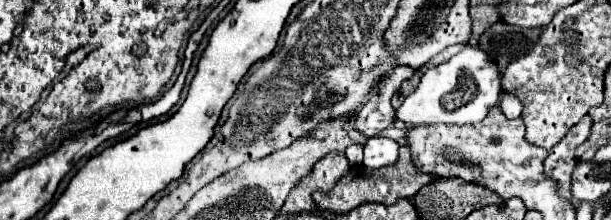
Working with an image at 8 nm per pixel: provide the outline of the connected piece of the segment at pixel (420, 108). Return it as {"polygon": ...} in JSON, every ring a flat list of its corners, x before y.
{"polygon":[[464,48,448,62,434,66,424,72,418,88,404,98,402,106,396,110,400,120,415,126,432,126,440,122,450,124,474,124,486,118,488,110,494,108,500,100,500,72,496,64,492,64,490,56,482,50]]}

